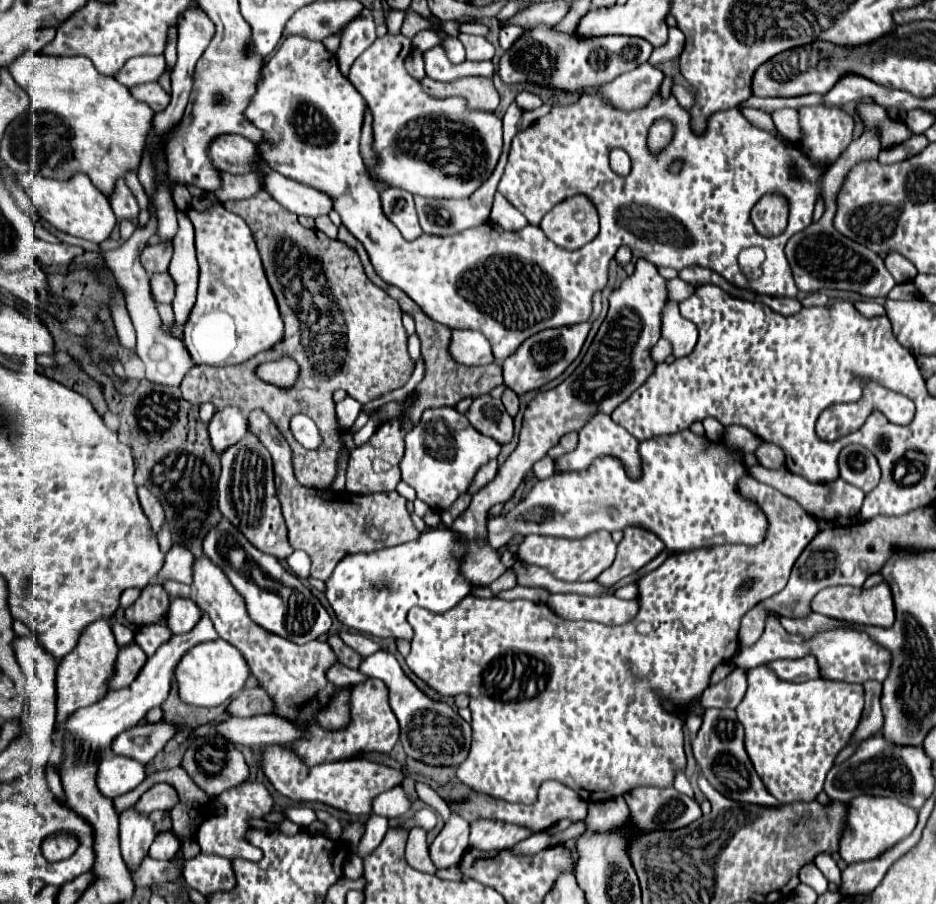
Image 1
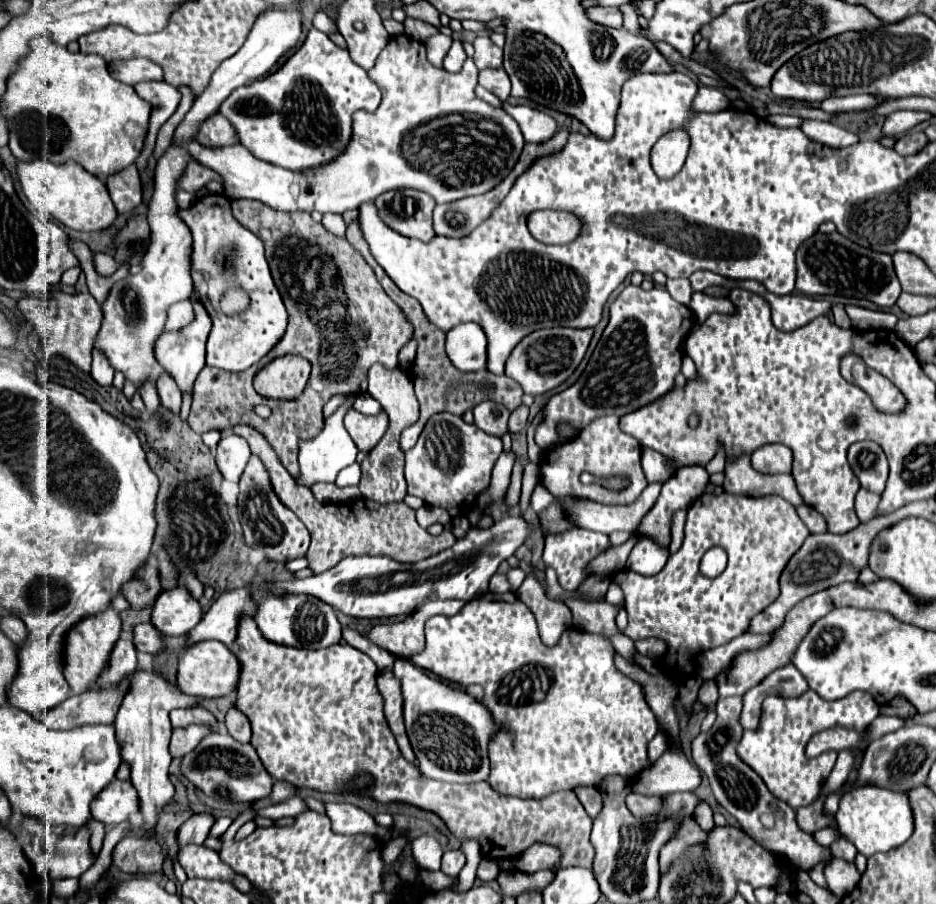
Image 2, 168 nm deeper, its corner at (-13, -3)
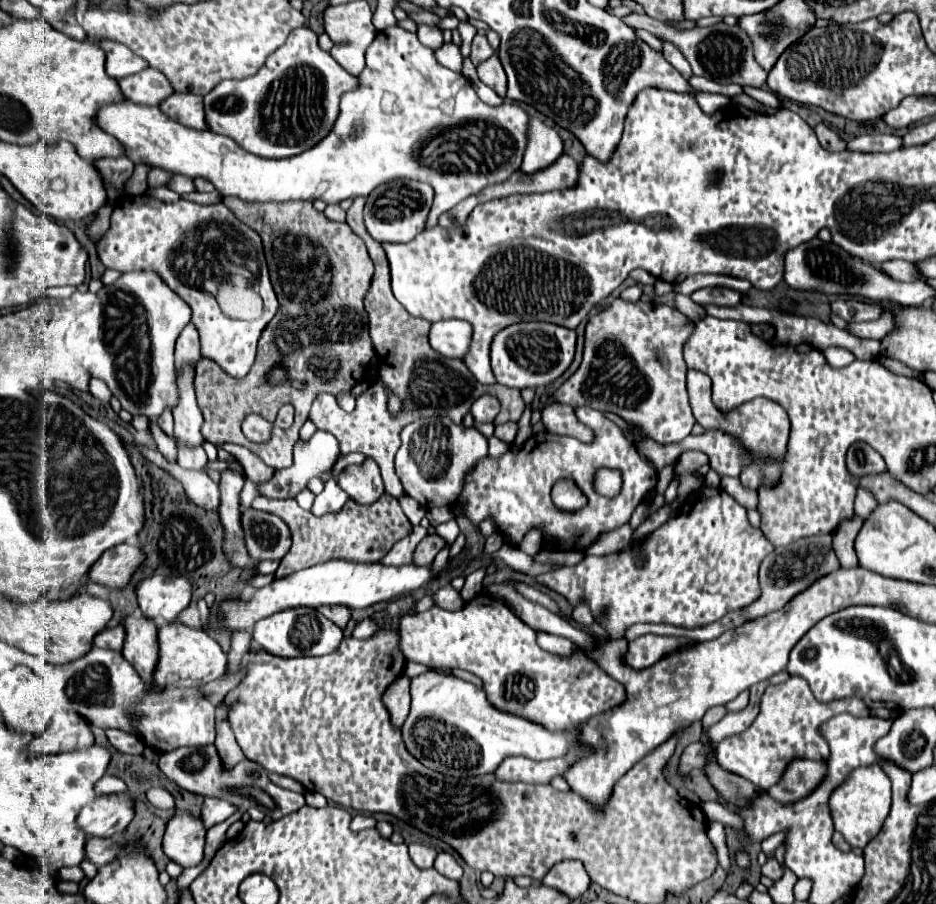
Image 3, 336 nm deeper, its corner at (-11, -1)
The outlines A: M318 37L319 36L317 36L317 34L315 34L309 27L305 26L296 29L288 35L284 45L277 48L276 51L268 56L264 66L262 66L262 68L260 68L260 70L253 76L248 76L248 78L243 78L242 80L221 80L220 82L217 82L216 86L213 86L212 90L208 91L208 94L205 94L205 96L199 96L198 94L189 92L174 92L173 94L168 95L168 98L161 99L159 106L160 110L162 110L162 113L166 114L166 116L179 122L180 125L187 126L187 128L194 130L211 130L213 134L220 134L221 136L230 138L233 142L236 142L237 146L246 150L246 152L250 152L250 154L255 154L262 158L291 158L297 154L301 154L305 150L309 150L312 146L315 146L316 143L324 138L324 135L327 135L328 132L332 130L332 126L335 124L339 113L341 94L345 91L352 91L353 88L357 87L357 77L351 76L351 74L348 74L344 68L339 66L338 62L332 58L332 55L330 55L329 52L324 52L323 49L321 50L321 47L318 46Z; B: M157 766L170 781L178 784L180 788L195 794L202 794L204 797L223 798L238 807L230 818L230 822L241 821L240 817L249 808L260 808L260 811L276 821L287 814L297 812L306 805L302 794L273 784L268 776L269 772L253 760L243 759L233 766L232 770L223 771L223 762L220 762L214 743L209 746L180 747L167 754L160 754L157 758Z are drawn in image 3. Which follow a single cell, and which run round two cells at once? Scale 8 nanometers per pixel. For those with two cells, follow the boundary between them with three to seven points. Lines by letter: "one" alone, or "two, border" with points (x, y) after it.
A: two, border (203, 96), (204, 124), (207, 128)
B: one

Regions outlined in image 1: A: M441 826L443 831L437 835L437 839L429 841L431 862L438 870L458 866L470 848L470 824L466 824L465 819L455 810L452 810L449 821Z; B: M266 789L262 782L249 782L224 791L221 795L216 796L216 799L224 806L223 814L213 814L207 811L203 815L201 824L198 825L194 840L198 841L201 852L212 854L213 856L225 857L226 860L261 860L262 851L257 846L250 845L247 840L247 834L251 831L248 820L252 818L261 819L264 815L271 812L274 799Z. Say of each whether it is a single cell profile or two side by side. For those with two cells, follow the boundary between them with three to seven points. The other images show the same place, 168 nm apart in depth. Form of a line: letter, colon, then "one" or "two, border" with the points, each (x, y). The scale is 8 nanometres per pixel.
A: one
B: one

